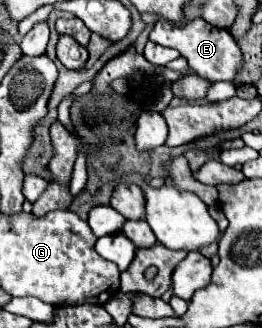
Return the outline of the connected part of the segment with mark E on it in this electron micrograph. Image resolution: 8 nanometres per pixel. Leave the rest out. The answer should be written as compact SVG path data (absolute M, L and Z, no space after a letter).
M160 19L150 33L150 41L158 43L158 45L174 47L176 51L180 51L180 55L186 57L190 69L194 69L194 73L206 81L228 81L230 83L236 79L236 75L240 73L240 69L244 65L244 55L242 55L238 43L234 43L234 39L230 39L230 31L218 29L210 23L206 23L204 19L194 19L184 25L172 25L166 19Z

